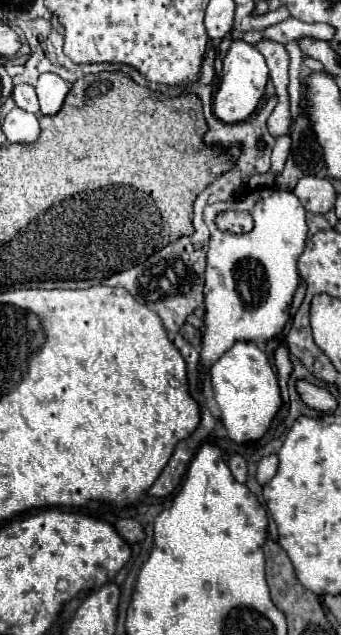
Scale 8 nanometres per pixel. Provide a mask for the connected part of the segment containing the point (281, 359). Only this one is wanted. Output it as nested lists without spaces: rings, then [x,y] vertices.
[[[280,343],[280,345],[278,345],[278,349],[276,349],[276,353],[274,353],[274,363],[276,363],[282,400],[284,403],[288,403],[288,380],[290,373],[292,373],[292,361],[290,361],[290,353],[288,353],[288,349],[286,349],[286,343]]]

